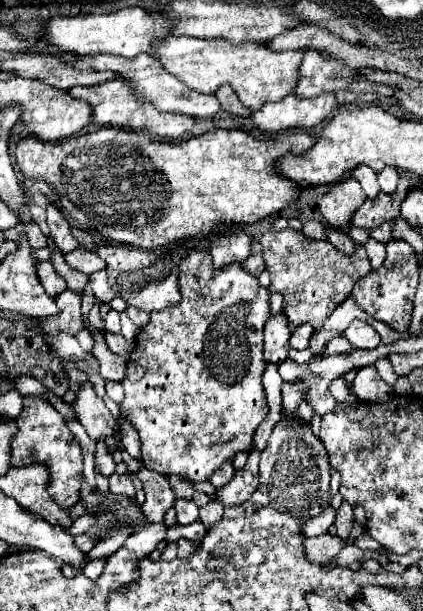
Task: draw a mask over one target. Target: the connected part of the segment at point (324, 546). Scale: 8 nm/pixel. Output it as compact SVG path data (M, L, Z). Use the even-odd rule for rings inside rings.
M328 533L304 539L304 557L312 563L326 563L342 551L344 543L340 537L332 537Z

